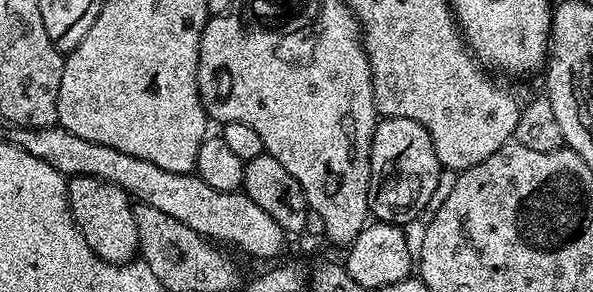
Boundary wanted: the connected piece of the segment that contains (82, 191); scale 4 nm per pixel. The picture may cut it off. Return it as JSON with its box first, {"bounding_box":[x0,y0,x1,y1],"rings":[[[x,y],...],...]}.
{"bounding_box":[67,176,140,264],"rings":[[[74,176],[67,181],[68,209],[86,238],[86,246],[108,264],[126,264],[137,255],[140,247],[138,226],[134,226],[133,201],[118,186],[93,176]]]}

